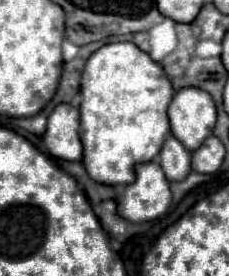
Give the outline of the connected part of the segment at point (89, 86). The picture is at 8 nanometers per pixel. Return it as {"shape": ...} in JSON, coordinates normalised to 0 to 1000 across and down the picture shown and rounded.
{"shape":[[[498,152],[454,159],[419,181],[367,239],[358,261],[358,377],[349,377],[349,507],[367,529],[367,609],[393,645],[428,667],[568,667],[576,659],[576,594],[672,580],[742,486],[742,449],[725,391],[751,362],[751,312],[690,225],[672,225],[638,188],[620,188],[576,152]]]}

